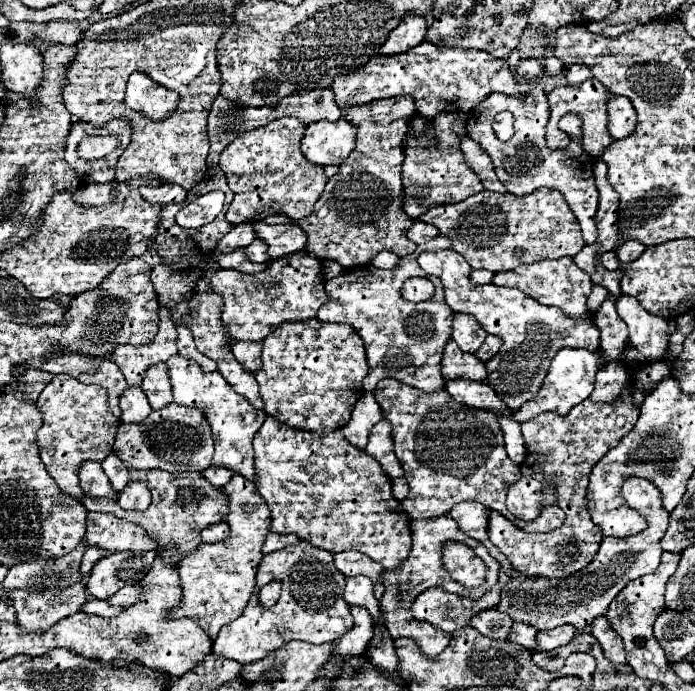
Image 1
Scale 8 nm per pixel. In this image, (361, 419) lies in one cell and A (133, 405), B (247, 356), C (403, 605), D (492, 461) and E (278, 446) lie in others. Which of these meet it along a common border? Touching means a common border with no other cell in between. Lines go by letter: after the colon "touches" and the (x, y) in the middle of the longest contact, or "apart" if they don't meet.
A: apart
B: apart
C: apart
D: touches (378, 404)
E: touches (350, 442)

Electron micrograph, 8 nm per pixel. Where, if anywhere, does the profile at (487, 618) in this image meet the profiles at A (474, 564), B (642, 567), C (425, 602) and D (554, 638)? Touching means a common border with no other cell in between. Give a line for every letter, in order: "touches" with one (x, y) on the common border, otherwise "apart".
A: apart
B: touches (504, 613)
C: touches (479, 612)
D: apart

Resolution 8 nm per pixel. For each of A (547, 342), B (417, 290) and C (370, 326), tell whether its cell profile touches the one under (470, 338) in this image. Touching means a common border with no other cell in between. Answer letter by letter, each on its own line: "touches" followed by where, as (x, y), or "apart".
A: touches (475, 320)
B: apart
C: touches (452, 324)

